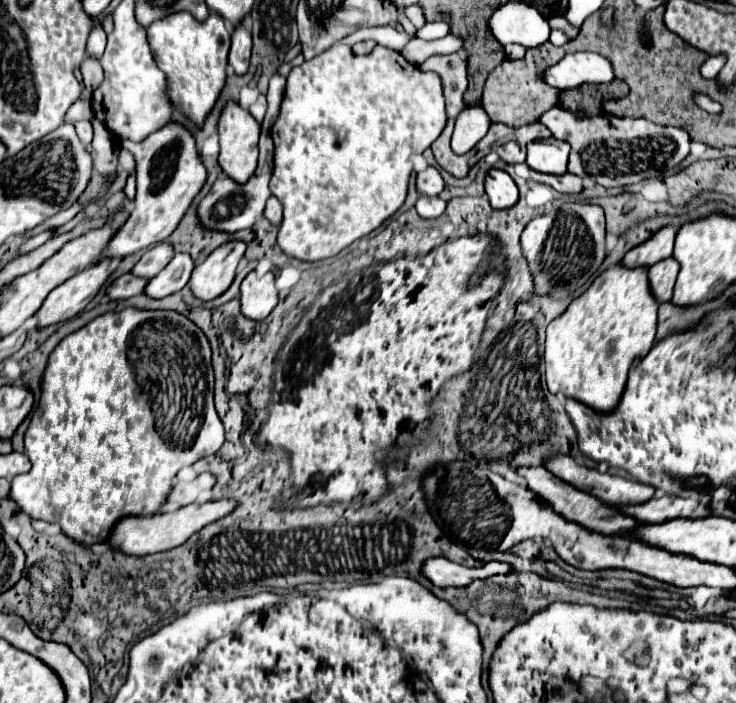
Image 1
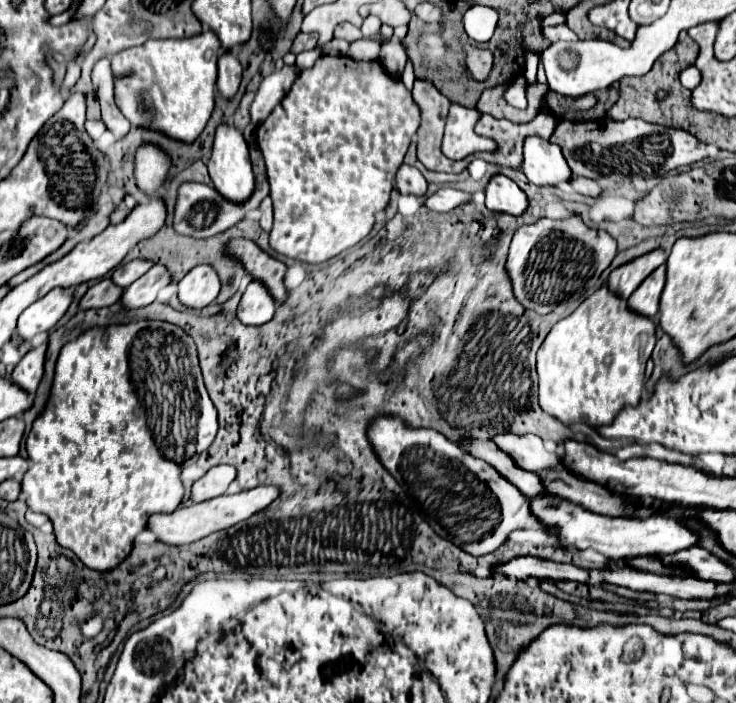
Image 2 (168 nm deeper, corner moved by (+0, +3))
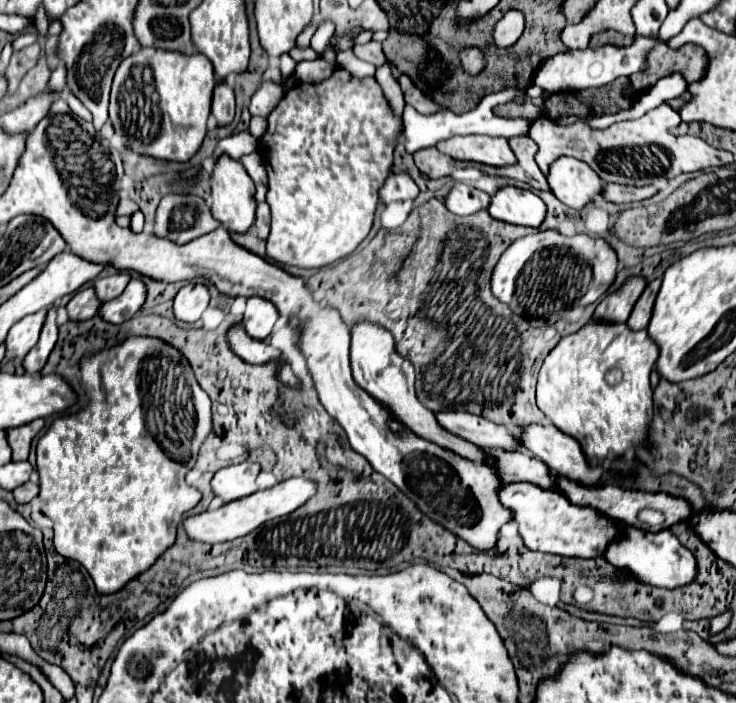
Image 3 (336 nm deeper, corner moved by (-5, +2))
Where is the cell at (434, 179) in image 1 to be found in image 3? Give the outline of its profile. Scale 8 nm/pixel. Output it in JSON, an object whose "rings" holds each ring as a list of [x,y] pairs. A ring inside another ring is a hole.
{"rings":[[[394,172],[390,174],[388,182],[380,188],[380,200],[384,204],[396,202],[396,200],[414,200],[420,194],[420,188],[410,178],[408,172]]]}

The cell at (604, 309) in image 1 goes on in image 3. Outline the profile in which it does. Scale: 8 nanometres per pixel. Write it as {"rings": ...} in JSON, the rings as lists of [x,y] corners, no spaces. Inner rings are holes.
{"rings":[[[590,318],[578,332],[564,336],[546,356],[538,374],[538,408],[558,430],[580,442],[588,460],[596,458],[598,462],[602,462],[610,450],[616,454],[624,454],[624,450],[634,448],[638,442],[644,440],[648,422],[652,418],[650,372],[658,354],[660,350],[646,330],[636,332],[622,322],[596,322],[594,318]],[[614,368],[622,372],[622,380],[616,384],[608,384],[606,374]]]}

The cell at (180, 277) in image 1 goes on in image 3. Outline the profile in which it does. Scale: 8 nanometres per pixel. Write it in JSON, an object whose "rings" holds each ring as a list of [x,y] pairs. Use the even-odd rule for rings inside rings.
{"rings":[[[134,278],[134,280],[130,280],[126,290],[118,298],[104,302],[98,314],[106,322],[122,324],[122,322],[130,320],[134,314],[138,314],[142,310],[144,302],[146,302],[146,284],[140,278]]]}

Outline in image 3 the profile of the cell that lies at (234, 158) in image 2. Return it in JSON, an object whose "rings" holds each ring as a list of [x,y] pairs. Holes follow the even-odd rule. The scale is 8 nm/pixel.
{"rings":[[[222,154],[216,160],[212,178],[210,178],[210,186],[212,186],[212,214],[216,220],[220,220],[222,224],[228,224],[230,232],[246,232],[252,224],[254,224],[254,214],[256,214],[256,198],[254,198],[254,182],[248,176],[246,168],[242,162],[230,158],[228,154]]]}

